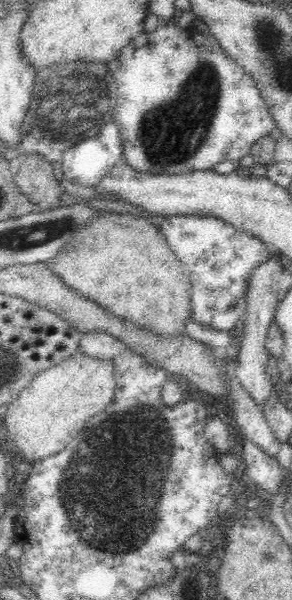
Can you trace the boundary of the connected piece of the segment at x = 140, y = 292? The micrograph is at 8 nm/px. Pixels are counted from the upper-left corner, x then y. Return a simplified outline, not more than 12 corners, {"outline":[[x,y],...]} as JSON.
{"outline":[[99,213],[45,261],[160,336],[186,333],[185,264],[159,226]]}

